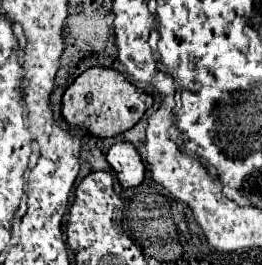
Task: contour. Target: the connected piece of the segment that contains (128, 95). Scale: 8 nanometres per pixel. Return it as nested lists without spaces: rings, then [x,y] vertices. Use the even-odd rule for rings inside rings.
[[[91,67],[65,89],[61,113],[71,127],[85,127],[95,137],[115,137],[131,129],[151,105],[153,97],[135,89],[119,71]]]

